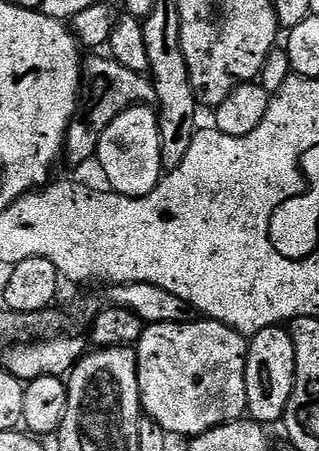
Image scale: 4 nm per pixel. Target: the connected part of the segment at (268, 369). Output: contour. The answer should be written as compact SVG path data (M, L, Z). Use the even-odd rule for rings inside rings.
M273 326L262 330L257 336L248 340L248 357L246 358L246 398L248 399L247 415L257 424L271 426L272 423L283 421L284 411L290 402L290 394L296 381L296 355L291 331L284 326Z

